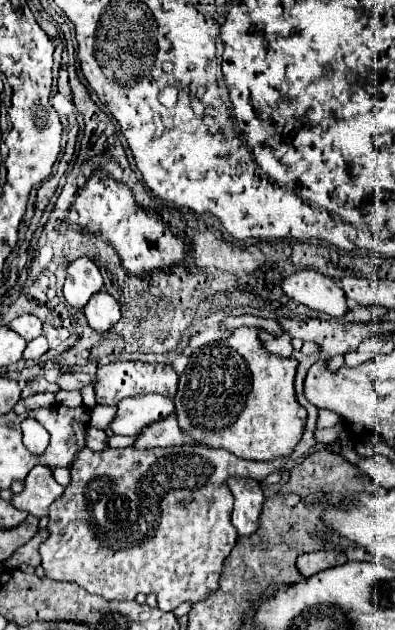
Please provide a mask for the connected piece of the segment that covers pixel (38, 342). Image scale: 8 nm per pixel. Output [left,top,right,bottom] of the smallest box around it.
[24,336,48,360]

